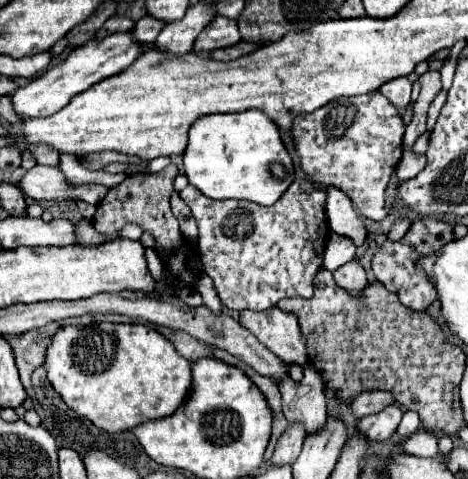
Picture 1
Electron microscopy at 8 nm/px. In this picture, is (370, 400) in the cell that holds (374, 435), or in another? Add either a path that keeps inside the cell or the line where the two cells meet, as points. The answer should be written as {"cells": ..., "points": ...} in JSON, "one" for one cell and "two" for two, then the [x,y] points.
{"cells":"two","points":[[360,420],[363,417],[380,413],[384,408],[390,407],[392,404],[395,404]]}

